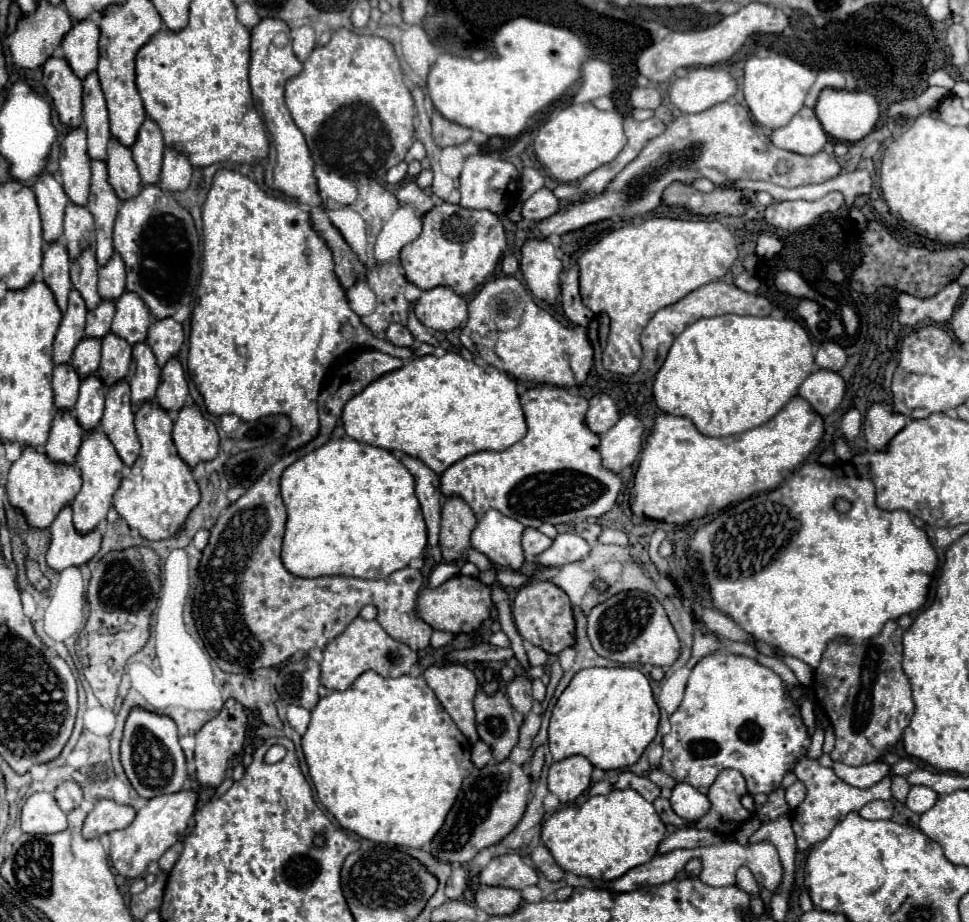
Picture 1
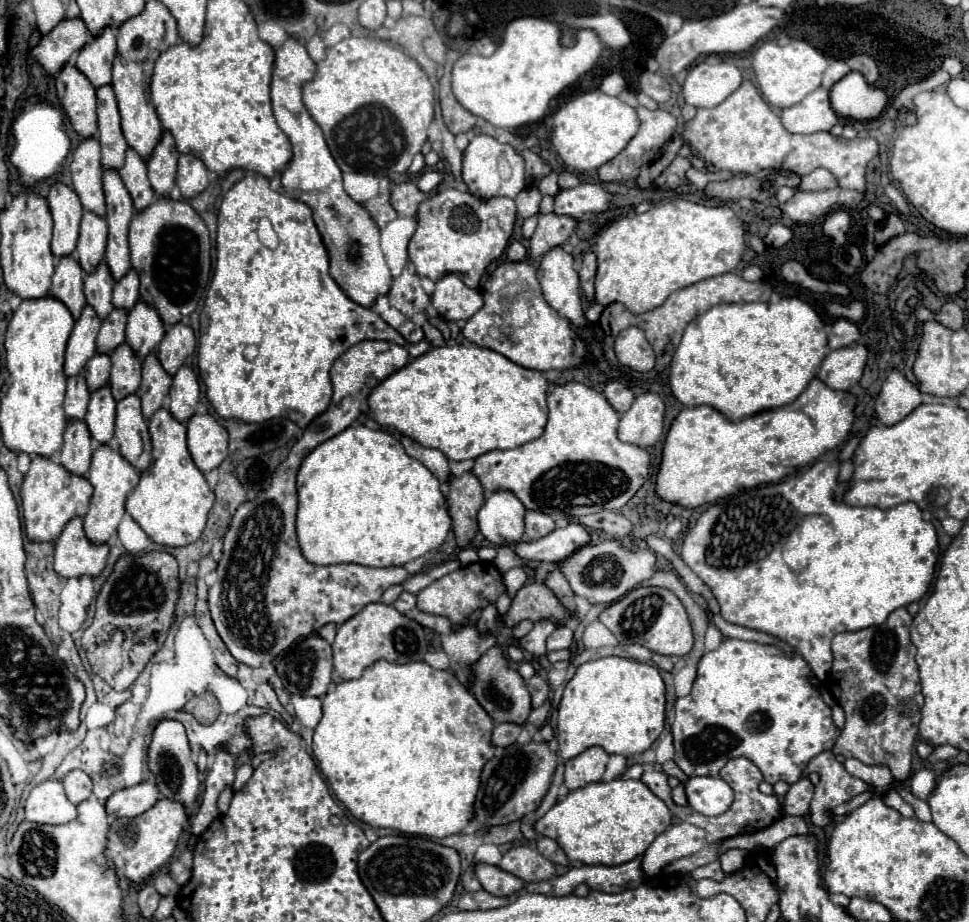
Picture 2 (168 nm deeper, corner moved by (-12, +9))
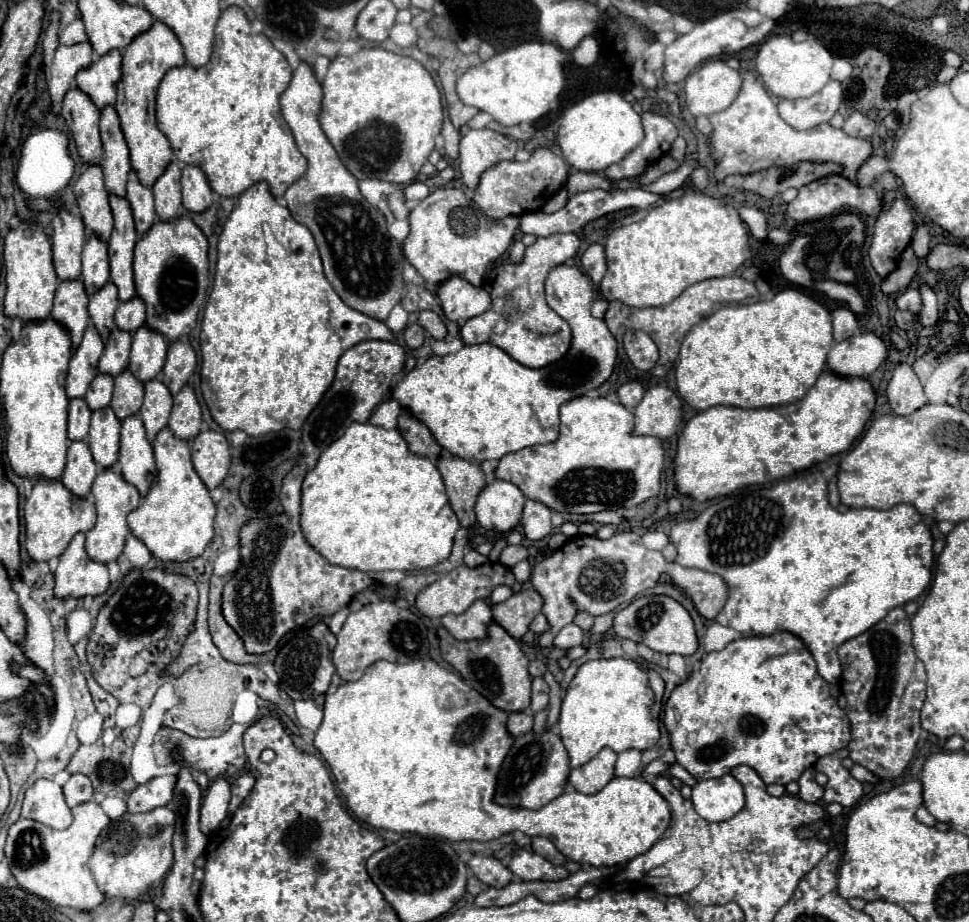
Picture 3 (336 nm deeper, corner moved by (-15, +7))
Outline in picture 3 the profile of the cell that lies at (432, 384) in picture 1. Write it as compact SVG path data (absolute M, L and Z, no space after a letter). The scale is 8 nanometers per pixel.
M565 263L557 265L547 275L545 295L547 295L547 305L571 325L573 355L567 355L571 359L557 361L555 365L543 369L529 369L491 343L465 345L455 355L443 355L443 357L431 355L425 361L425 365L419 365L413 371L405 373L397 381L397 385L391 387L391 397L417 421L427 425L435 441L447 453L467 461L481 463L485 459L501 459L503 455L515 453L523 447L551 443L559 435L559 405L573 399L575 395L583 395L591 389L597 389L601 383L609 379L617 359L617 343L609 333L605 321L591 317L591 303L593 303L591 279L583 275L577 267Z

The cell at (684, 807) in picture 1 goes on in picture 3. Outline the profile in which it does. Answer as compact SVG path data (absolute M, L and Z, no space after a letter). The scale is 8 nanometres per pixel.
M729 773L719 779L705 779L693 787L695 811L707 821L727 821L745 805L741 783Z

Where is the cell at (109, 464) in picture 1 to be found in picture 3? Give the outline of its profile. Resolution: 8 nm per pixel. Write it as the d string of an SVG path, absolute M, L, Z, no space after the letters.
M107 467L103 469L95 481L93 481L93 487L91 487L91 493L93 493L93 499L95 499L95 509L97 509L97 523L95 527L87 533L87 541L85 541L85 549L89 553L89 557L93 561L99 561L99 563L109 563L113 559L117 559L123 551L123 545L125 545L125 537L129 533L129 527L127 527L127 513L131 509L135 509L139 503L141 503L141 495L137 491L135 485L127 483L123 479L121 473L117 473L113 467Z

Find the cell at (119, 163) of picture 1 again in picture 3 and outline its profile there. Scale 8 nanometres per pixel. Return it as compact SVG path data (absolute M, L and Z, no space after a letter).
M131 169L129 171L129 181L127 181L127 201L131 203L133 209L133 219L137 233L145 233L157 219L155 207L153 207L153 193L147 185L143 185L137 177L137 173Z

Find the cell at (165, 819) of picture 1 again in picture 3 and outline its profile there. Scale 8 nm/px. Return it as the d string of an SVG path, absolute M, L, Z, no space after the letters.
M157 807L147 813L125 813L121 819L111 821L97 839L95 853L91 855L89 869L97 887L105 893L105 903L115 897L135 901L147 893L149 887L159 885L173 865L171 837L175 831L175 813L169 807Z

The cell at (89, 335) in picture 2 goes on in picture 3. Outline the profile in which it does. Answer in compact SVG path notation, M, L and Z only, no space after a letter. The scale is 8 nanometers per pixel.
M89 325L81 345L73 351L67 371L67 397L83 397L87 391L87 385L93 381L97 373L97 361L103 353L103 339L95 325Z

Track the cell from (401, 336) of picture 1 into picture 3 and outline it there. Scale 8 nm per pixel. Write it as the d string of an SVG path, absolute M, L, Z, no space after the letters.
M409 325L405 329L405 343L411 347L411 349L419 349L423 345L423 339L425 339L425 329L421 325Z

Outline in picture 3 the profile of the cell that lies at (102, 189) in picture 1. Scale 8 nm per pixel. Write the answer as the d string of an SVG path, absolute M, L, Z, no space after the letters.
M109 195L109 203L115 217L115 229L107 241L109 245L109 263L111 263L111 281L115 281L119 289L119 299L127 301L127 297L135 295L133 283L133 247L137 241L137 229L133 223L131 205L125 197Z

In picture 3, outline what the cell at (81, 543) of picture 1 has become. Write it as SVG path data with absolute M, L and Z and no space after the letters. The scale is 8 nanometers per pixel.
M77 533L69 547L59 557L55 571L57 597L101 595L109 587L109 569L103 563L91 561L85 551L85 533Z

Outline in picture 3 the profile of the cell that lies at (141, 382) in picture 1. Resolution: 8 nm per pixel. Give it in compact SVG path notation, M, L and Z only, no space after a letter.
M151 379L145 383L145 401L137 415L141 417L141 421L145 425L149 441L153 441L155 435L163 427L167 427L171 405L173 405L173 395L169 393L169 389L163 381Z

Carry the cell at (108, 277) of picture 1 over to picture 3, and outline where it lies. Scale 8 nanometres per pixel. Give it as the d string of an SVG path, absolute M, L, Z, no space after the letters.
M137 295L131 297L129 301L123 301L115 311L115 325L119 329L127 329L133 333L143 323L145 323L145 303Z

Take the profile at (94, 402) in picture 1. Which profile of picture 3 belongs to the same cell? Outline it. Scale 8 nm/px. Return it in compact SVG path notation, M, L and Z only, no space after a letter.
M111 407L93 411L91 429L85 441L97 465L101 465L103 469L115 465L119 453L119 419Z

